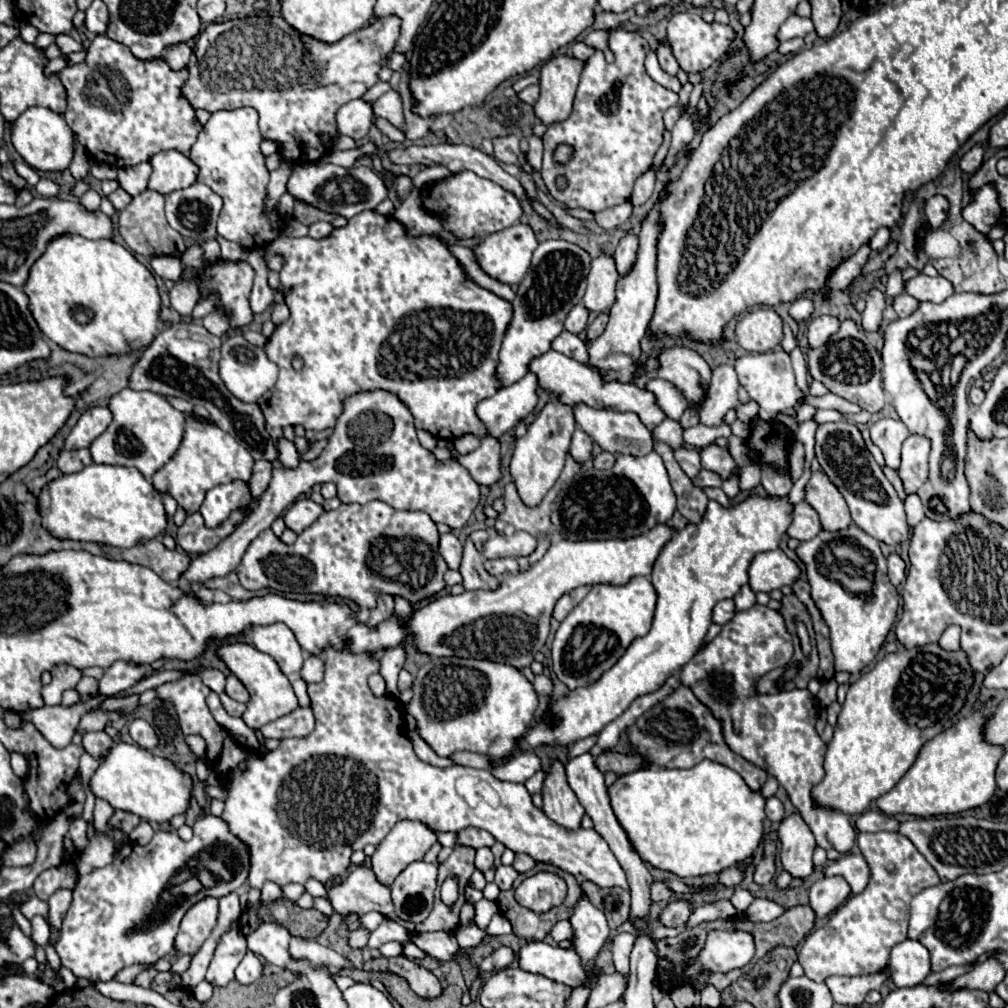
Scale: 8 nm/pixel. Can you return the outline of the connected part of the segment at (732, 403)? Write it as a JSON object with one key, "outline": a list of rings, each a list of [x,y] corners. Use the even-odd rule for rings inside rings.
{"outline":[[[718,366],[712,370],[712,384],[708,388],[706,402],[700,410],[700,422],[706,426],[724,424],[724,414],[730,408],[738,408],[738,378],[732,366]]]}

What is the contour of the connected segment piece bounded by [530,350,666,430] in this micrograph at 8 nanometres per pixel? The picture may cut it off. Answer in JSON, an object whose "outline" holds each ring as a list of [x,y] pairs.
{"outline":[[[550,350],[544,356],[532,360],[530,370],[536,372],[538,384],[542,388],[550,390],[552,394],[558,394],[564,400],[564,404],[570,404],[570,406],[588,404],[590,408],[600,408],[600,410],[604,408],[604,410],[614,410],[614,412],[636,412],[648,430],[654,430],[666,418],[662,408],[656,404],[656,396],[650,390],[640,388],[634,382],[624,384],[618,380],[604,380],[604,376],[600,372],[596,372],[556,350]]]}

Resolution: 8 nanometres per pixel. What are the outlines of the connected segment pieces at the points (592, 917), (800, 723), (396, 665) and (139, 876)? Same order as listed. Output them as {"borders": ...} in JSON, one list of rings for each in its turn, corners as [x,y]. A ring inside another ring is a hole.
{"borders":[[[[582,898],[574,908],[570,922],[574,928],[574,950],[582,958],[584,966],[594,966],[596,956],[610,934],[604,912],[592,906],[588,898]]],[[[754,604],[744,612],[736,612],[736,616],[722,626],[720,634],[712,642],[704,644],[682,668],[678,680],[682,686],[688,686],[722,724],[722,734],[728,748],[774,776],[786,788],[792,804],[810,826],[818,846],[848,854],[856,842],[856,832],[850,818],[842,812],[814,806],[810,796],[812,786],[824,778],[826,752],[824,740],[814,730],[820,710],[816,696],[810,690],[798,688],[778,694],[758,694],[752,688],[762,674],[788,664],[792,654],[794,642],[782,614],[768,606]]],[[[404,644],[396,646],[396,648],[388,648],[386,654],[380,658],[380,674],[386,680],[386,692],[392,698],[400,698],[400,690],[398,690],[398,672],[402,670],[406,660],[406,648]]],[[[200,816],[194,824],[194,838],[184,842],[174,830],[154,834],[152,842],[146,846],[124,844],[116,852],[116,860],[104,868],[98,868],[86,876],[80,876],[74,890],[72,908],[64,916],[62,936],[56,944],[56,952],[66,968],[70,968],[78,978],[88,978],[90,982],[114,980],[118,970],[138,964],[156,962],[164,958],[174,946],[178,924],[186,910],[202,900],[204,896],[226,896],[246,884],[248,878],[248,850],[236,836],[228,832],[222,818]],[[210,848],[224,848],[232,854],[232,862],[226,860],[226,868],[236,868],[230,880],[218,878],[218,890],[206,890],[212,886],[202,886],[200,892],[188,896],[182,892],[182,882],[190,870],[190,860],[200,854],[210,854]]]]}

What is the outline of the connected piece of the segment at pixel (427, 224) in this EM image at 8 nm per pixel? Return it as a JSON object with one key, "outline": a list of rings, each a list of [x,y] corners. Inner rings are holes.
{"outline":[[[414,188],[406,196],[406,200],[394,212],[394,216],[408,228],[408,232],[412,236],[420,236],[420,234],[430,236],[430,234],[440,234],[444,230],[444,220],[428,214],[422,208],[422,190],[418,190],[418,188]]]}

